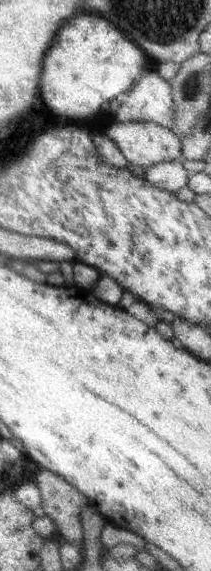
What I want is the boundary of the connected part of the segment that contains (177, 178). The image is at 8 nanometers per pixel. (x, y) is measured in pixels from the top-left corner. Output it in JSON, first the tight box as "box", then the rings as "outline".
{"box":[145,160,189,192],"outline":[[[181,160],[165,161],[146,169],[145,179],[158,189],[176,192],[187,183],[189,172]]]}

